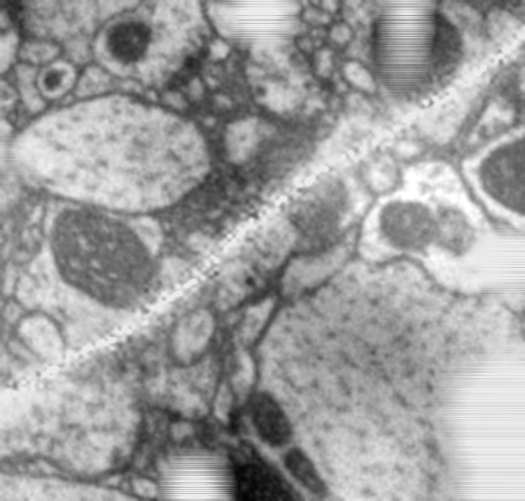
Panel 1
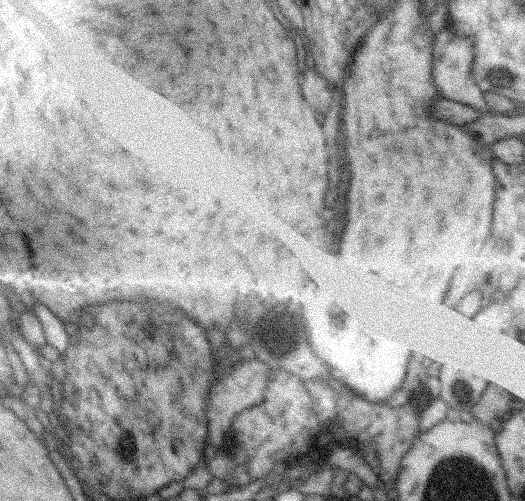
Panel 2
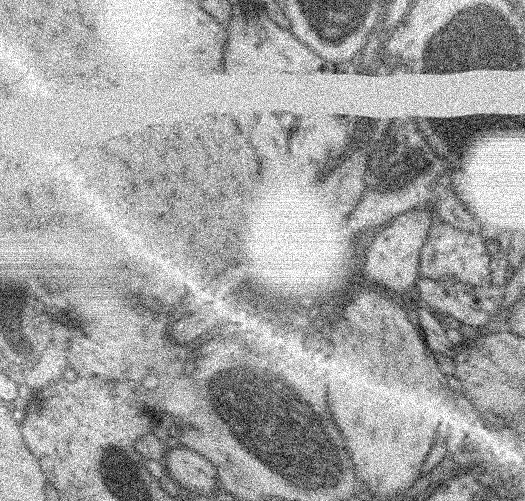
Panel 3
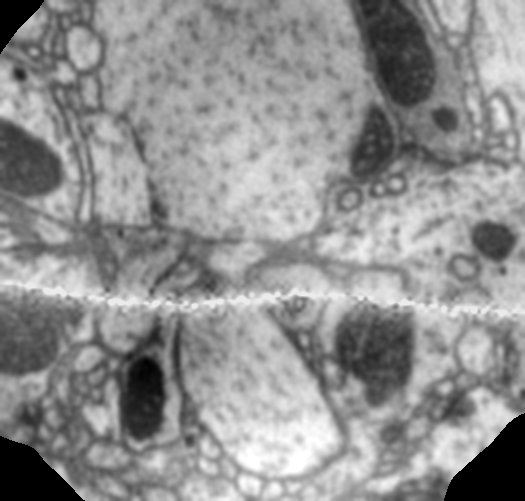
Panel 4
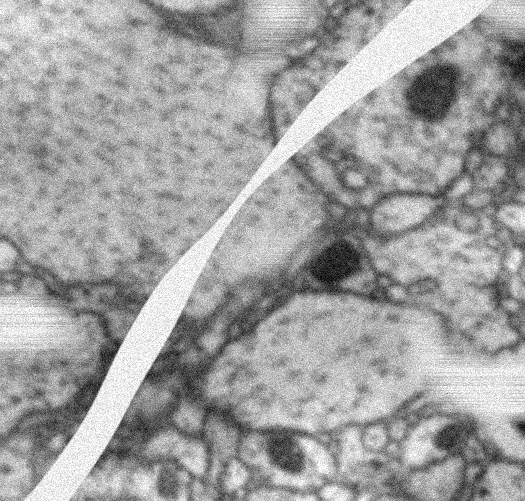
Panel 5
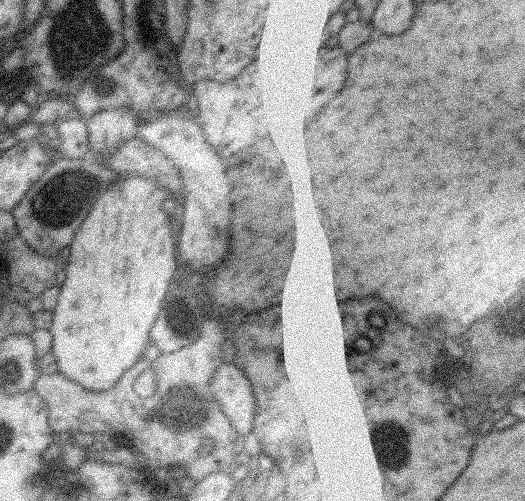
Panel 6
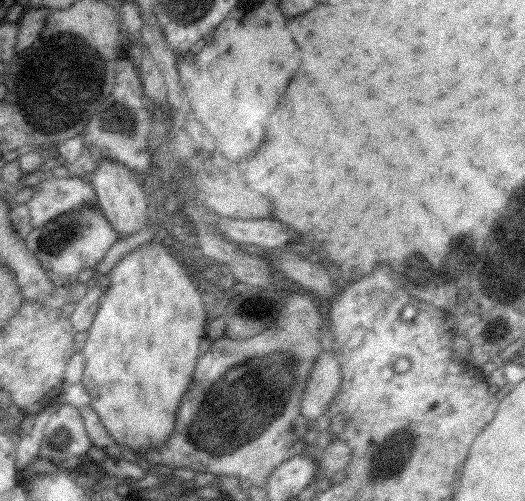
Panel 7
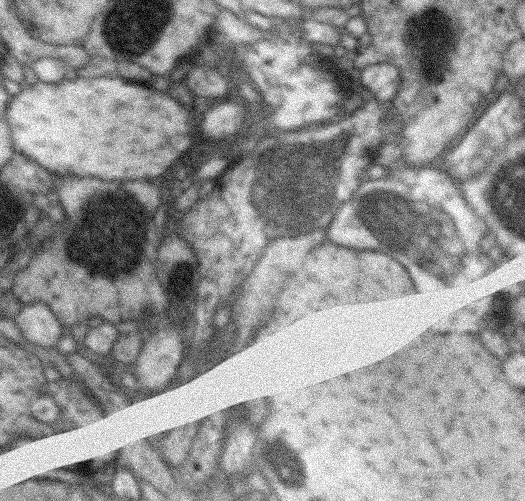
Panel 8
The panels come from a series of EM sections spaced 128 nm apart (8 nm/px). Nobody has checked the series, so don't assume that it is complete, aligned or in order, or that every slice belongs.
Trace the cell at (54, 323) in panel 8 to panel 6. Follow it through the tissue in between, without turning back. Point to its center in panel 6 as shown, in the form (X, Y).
(209, 495)

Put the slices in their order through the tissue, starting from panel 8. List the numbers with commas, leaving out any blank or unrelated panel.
8, 1, 3, 7, 4, 6, 5, 2

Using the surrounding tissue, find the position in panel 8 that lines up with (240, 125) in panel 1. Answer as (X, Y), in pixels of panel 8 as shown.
(247, 102)

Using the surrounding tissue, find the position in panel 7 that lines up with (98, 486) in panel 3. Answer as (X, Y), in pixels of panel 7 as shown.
(408, 477)

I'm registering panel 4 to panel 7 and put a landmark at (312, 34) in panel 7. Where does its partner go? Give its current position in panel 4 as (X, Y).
(118, 86)

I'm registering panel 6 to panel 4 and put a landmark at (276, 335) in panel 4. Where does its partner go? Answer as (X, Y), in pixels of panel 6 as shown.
(152, 317)

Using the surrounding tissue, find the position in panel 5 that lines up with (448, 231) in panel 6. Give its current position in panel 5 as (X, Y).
(176, 123)

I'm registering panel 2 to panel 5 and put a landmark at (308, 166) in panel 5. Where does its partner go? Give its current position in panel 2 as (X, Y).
(162, 302)

